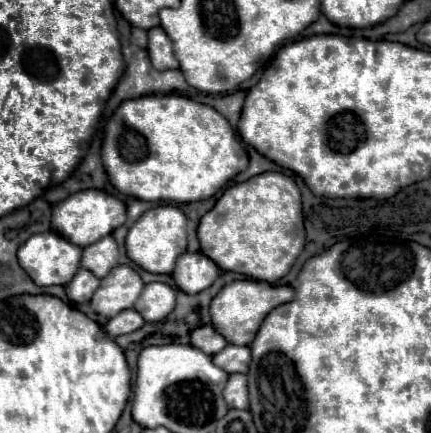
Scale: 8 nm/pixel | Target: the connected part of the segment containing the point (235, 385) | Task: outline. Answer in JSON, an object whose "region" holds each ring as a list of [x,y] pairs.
{"region":[[[230,375],[228,385],[224,389],[224,399],[228,407],[234,409],[248,409],[248,387],[246,375]]]}

